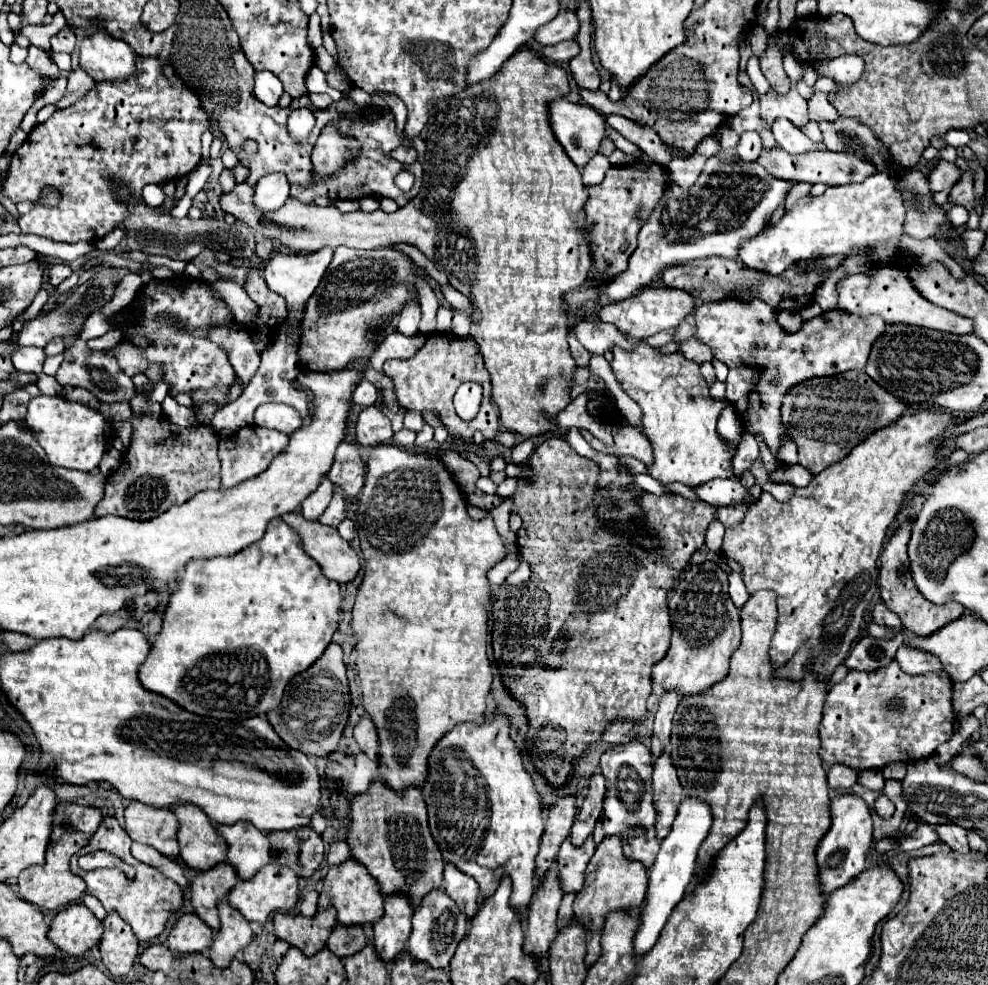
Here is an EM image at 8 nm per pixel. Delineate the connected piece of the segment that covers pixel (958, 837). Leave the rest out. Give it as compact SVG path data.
M952 825L952 827L936 827L936 833L954 851L958 851L958 853L968 853L970 851L968 841L966 841L966 829L964 827L956 827L956 825Z

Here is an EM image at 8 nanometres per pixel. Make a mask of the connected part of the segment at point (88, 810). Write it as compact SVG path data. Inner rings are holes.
M78 805L78 807L62 809L62 813L58 815L58 823L56 823L52 841L48 843L46 863L40 867L30 865L28 869L24 869L18 875L20 897L28 903L38 905L40 909L46 909L46 911L52 911L52 909L58 909L66 903L76 901L86 891L86 883L84 883L84 879L70 873L68 863L70 863L70 857L74 853L78 853L90 841L90 837L96 833L100 823L102 823L102 811L96 807L80 807Z

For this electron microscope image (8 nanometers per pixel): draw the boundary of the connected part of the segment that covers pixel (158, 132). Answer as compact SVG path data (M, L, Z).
M142 57L136 65L136 79L128 79L128 83L98 83L86 97L66 109L58 109L48 121L36 125L28 139L16 149L2 185L2 195L14 203L22 199L36 201L44 185L56 187L62 195L58 207L35 205L28 214L19 217L22 233L34 233L52 241L98 243L130 215L130 205L118 199L118 189L126 187L130 197L140 199L144 185L178 181L196 169L200 163L200 137L210 127L212 119L200 111L196 95L192 95L192 91L188 91L160 61Z

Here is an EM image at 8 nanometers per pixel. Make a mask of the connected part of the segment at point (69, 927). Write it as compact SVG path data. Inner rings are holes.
M72 903L56 913L48 929L48 939L60 951L80 957L100 941L102 931L102 921L84 903Z

